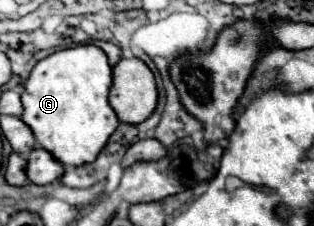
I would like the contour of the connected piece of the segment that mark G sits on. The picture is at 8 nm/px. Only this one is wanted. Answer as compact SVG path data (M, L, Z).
M77 45L55 51L33 67L21 95L21 119L31 127L37 143L63 165L91 163L119 125L107 101L111 83L111 65L101 47Z

